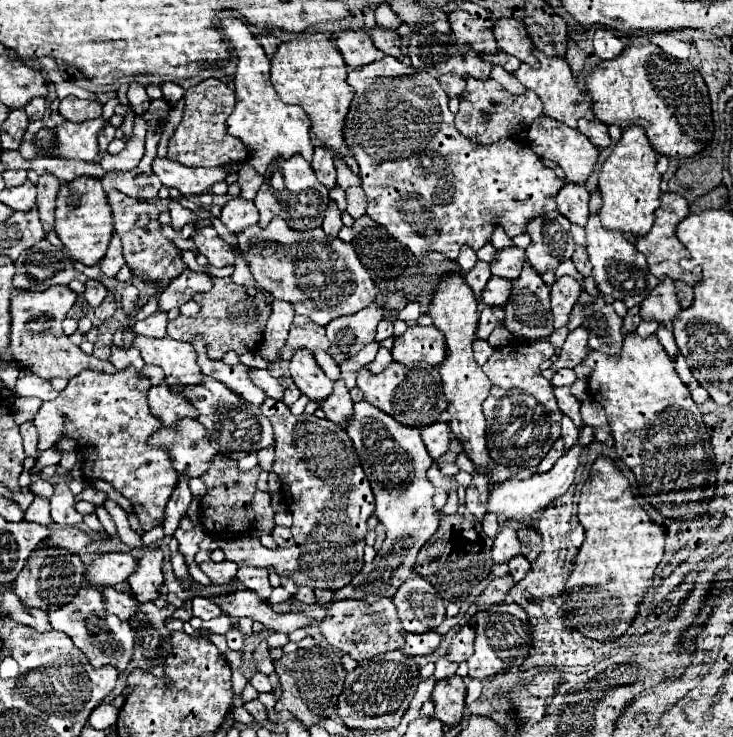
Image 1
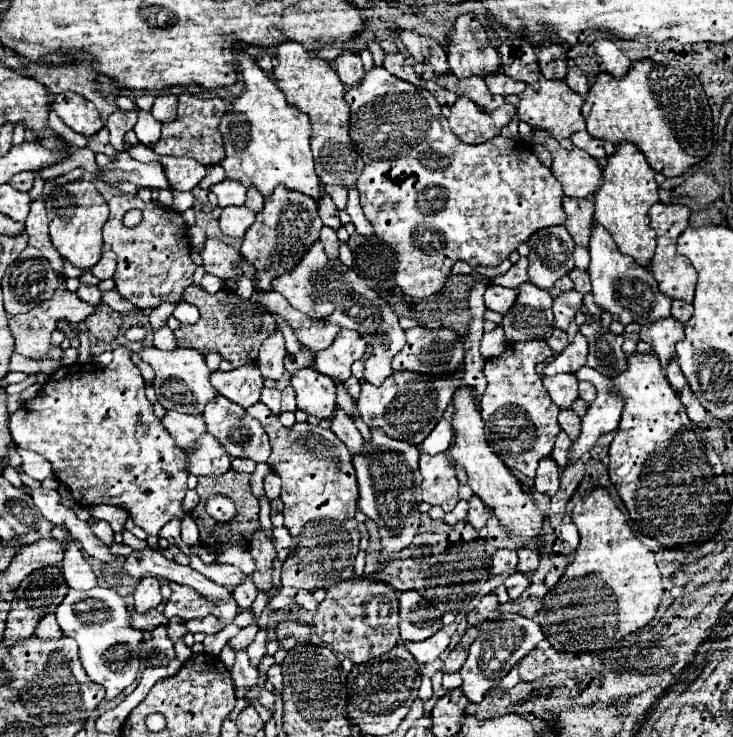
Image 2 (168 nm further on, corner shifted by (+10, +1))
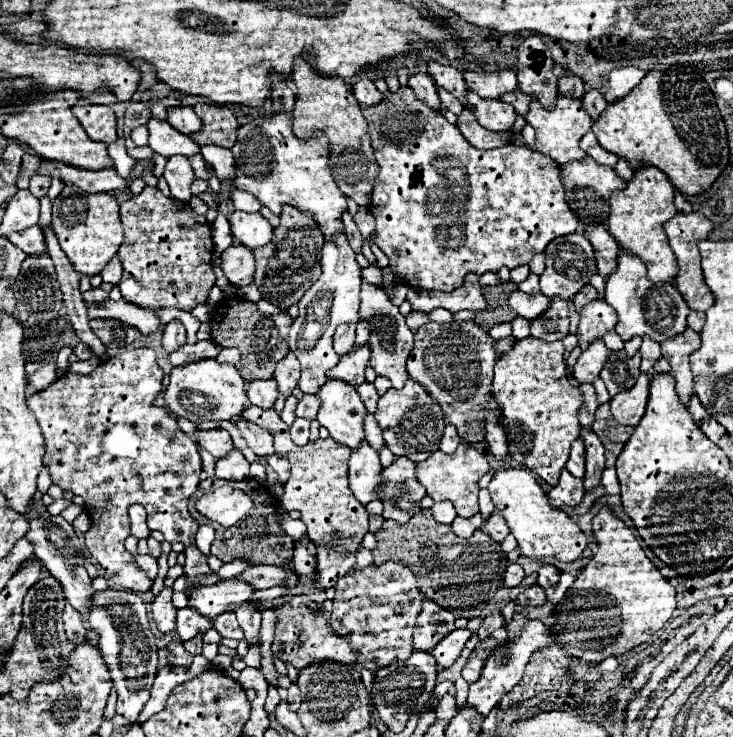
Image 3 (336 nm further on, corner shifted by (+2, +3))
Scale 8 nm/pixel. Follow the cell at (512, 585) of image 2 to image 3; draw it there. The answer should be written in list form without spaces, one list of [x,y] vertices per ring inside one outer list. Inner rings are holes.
[[[532,585],[532,587],[528,587],[528,589],[524,589],[524,591],[520,593],[518,603],[520,603],[520,605],[534,605],[534,607],[540,607],[540,605],[546,603],[546,593],[544,593],[542,587]]]

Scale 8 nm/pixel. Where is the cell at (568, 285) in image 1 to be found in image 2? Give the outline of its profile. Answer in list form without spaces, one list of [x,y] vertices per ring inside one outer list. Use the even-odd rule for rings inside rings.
[[[570,289],[570,291],[562,291],[558,297],[554,297],[554,319],[556,319],[556,327],[560,329],[568,329],[570,321],[576,317],[578,307],[582,305],[582,293]]]

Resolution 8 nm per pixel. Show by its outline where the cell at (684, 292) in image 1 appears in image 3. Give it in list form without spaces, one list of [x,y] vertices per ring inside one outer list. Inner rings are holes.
[[[690,311],[690,315],[688,315],[688,327],[690,329],[700,333],[704,323],[706,323],[706,313],[704,311]]]

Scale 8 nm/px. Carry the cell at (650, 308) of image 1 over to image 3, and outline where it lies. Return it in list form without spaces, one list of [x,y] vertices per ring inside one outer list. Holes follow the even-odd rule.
[[[686,329],[686,333],[682,333],[682,337],[676,337],[676,341],[664,341],[664,345],[662,345],[662,357],[672,367],[672,373],[676,379],[676,391],[680,395],[680,401],[686,407],[690,403],[690,397],[694,395],[688,357],[698,349],[700,349],[700,335],[692,329]]]

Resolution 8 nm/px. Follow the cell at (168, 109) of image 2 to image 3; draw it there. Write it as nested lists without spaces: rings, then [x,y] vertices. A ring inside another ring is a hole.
[[[192,107],[168,109],[168,123],[184,135],[192,135],[192,133],[198,133],[202,129],[202,121],[198,119],[198,115],[194,113]]]

